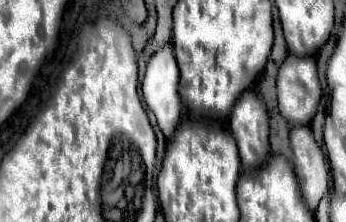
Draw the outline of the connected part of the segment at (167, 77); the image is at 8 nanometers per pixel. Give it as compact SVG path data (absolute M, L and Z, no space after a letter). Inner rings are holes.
M171 43L159 45L155 55L149 59L141 91L147 107L157 117L163 135L169 139L181 117L179 69Z

